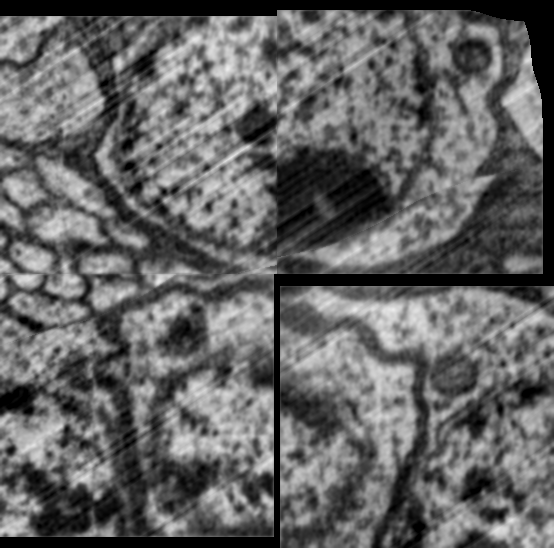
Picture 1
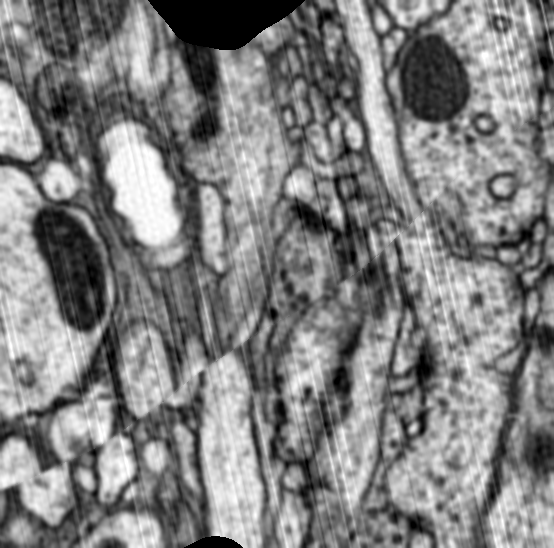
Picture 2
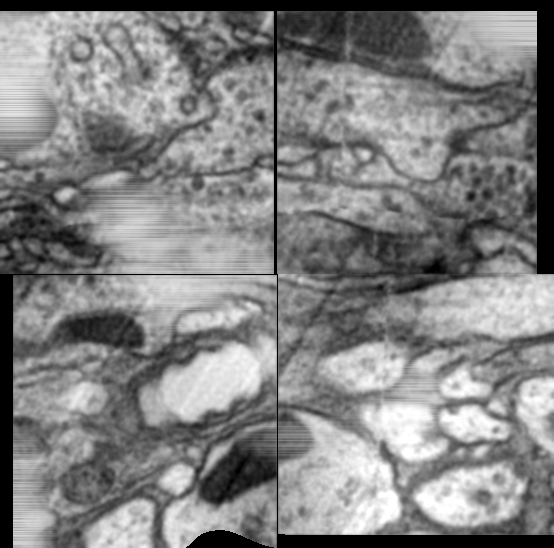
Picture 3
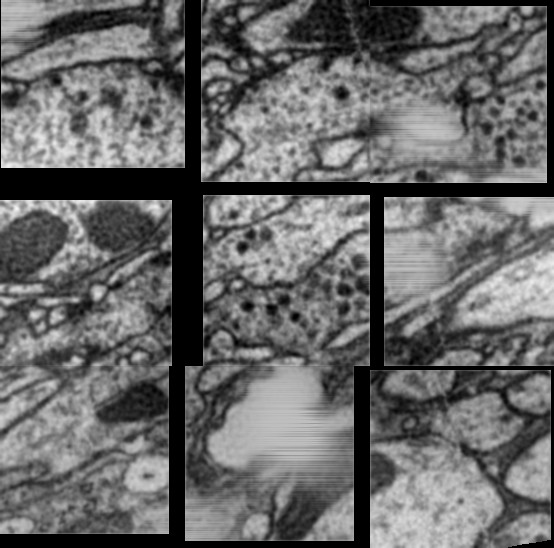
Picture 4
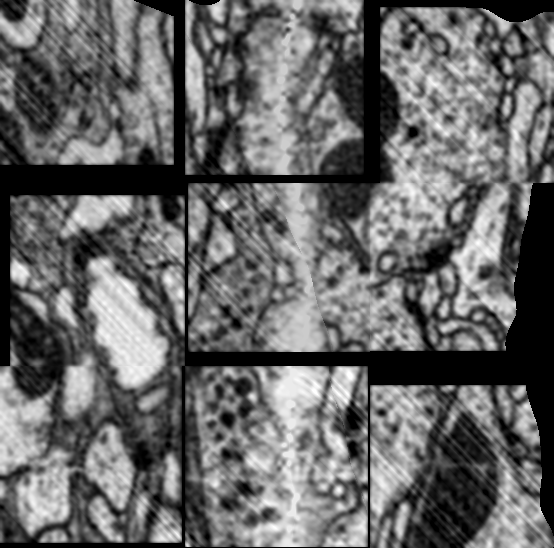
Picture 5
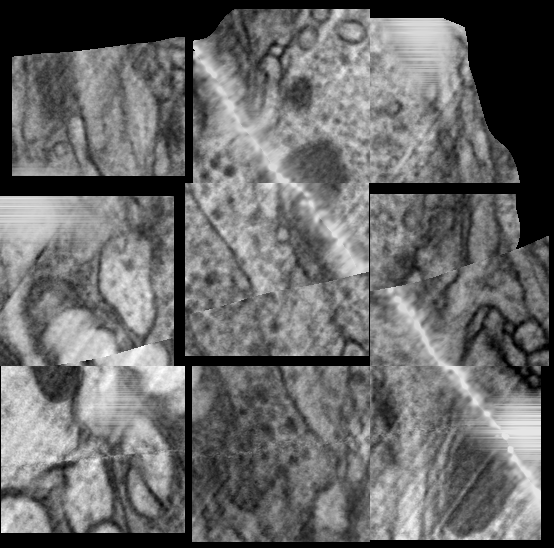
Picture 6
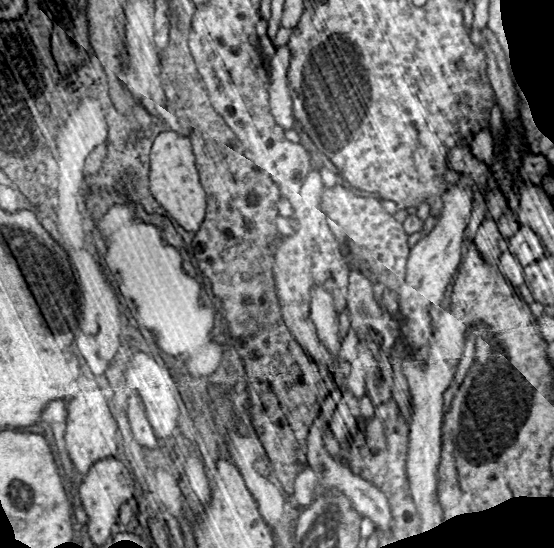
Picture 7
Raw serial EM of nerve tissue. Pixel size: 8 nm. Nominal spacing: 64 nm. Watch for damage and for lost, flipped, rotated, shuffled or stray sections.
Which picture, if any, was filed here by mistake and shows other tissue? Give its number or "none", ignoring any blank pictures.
1

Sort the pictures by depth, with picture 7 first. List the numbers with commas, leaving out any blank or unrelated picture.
7, 6, 5, 4, 3, 2

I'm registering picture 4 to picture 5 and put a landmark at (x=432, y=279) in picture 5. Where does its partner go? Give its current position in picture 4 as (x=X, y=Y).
(x=216, y=90)

